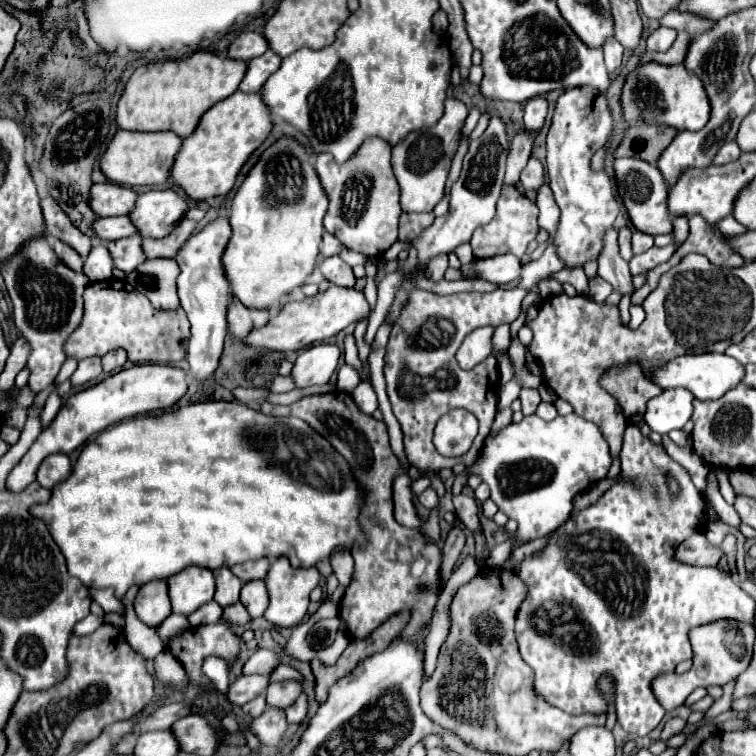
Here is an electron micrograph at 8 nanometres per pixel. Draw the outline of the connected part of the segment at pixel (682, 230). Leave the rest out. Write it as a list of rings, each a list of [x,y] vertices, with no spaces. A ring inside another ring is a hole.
[[[676,216],[674,218],[674,242],[684,242],[690,234],[690,226],[688,226],[688,216]]]

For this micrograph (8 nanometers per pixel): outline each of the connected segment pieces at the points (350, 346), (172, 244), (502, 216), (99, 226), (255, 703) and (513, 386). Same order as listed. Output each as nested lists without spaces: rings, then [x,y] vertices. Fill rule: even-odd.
[[[348,334],[344,338],[344,358],[346,364],[354,366],[354,368],[360,372],[362,380],[368,380],[368,376],[366,376],[366,374],[362,374],[362,362],[360,362],[360,358],[358,356],[358,349],[353,334]]]
[[[174,230],[172,234],[168,234],[164,238],[146,238],[144,252],[148,258],[174,258],[184,242],[186,242],[186,236],[182,232],[176,234],[176,230]],[[178,236],[180,236],[180,240],[176,240]]]
[[[504,188],[502,196],[496,206],[496,216],[486,224],[476,228],[470,244],[474,250],[476,258],[482,256],[494,256],[494,254],[514,254],[514,256],[524,256],[528,246],[536,240],[538,234],[538,208],[534,202],[530,202],[526,196],[522,196],[516,188]]]
[[[128,216],[98,218],[92,228],[98,234],[98,238],[104,242],[112,242],[112,240],[120,240],[120,238],[128,238],[128,236],[138,234],[138,228],[132,224],[132,220]]]
[[[258,694],[254,700],[250,700],[250,702],[246,702],[246,704],[242,706],[242,712],[244,712],[244,714],[250,714],[250,716],[254,718],[254,716],[260,716],[260,714],[264,712],[264,706],[266,706],[264,694]]]
[[[510,380],[506,386],[500,388],[500,398],[498,398],[498,408],[508,408],[512,404],[512,400],[518,398],[520,394],[520,384],[516,380]]]

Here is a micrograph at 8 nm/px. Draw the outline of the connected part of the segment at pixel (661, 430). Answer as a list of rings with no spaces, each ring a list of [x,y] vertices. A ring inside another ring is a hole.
[[[684,388],[664,390],[648,402],[644,422],[658,434],[668,434],[670,430],[682,428],[692,416],[692,398],[694,396]]]

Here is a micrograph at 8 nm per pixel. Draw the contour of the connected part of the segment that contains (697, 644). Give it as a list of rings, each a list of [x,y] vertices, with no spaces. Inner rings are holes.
[[[718,622],[718,624],[706,624],[692,630],[690,636],[692,650],[694,650],[694,666],[684,674],[670,674],[670,682],[658,682],[658,678],[652,682],[652,690],[658,698],[658,702],[672,712],[674,708],[682,706],[686,698],[692,694],[698,686],[726,686],[728,682],[736,680],[752,660],[752,646],[754,646],[754,626],[738,624],[738,622]]]

